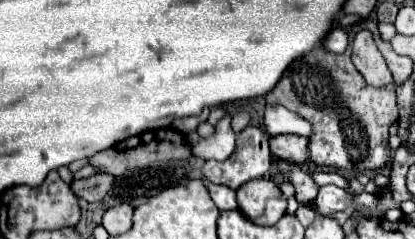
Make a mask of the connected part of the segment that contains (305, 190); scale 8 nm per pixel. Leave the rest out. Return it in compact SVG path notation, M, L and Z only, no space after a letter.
M279 162L279 170L289 178L289 182L295 186L295 198L301 204L311 204L313 198L317 196L319 186L313 182L313 178L309 174L305 174L301 170L301 166L297 164L289 164L289 162Z

